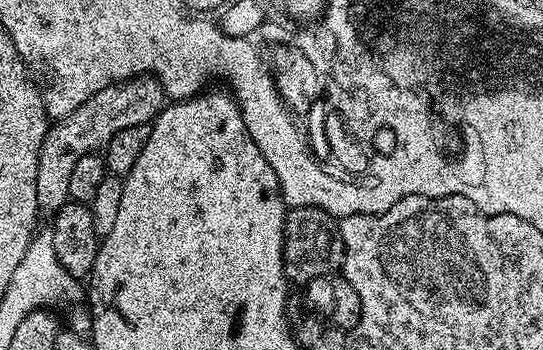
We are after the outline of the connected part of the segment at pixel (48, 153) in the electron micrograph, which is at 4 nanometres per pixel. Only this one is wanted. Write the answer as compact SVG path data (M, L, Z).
M137 75L123 83L112 83L107 89L99 89L75 113L65 119L58 119L45 134L43 145L39 149L39 165L35 177L35 193L37 206L42 212L55 213L70 202L68 181L75 161L84 155L100 152L119 133L119 129L129 129L131 125L152 124L164 107L167 96L163 85L154 75Z

